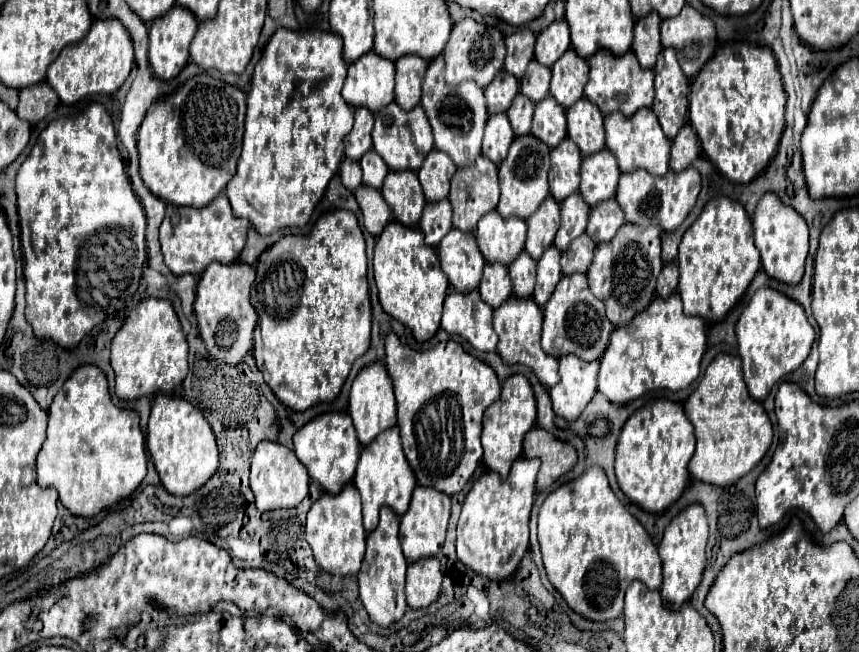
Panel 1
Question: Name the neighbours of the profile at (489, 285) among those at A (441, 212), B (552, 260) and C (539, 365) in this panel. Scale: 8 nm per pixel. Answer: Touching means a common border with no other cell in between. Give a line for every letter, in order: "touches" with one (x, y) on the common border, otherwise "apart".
A: apart
B: apart
C: touches (504, 301)

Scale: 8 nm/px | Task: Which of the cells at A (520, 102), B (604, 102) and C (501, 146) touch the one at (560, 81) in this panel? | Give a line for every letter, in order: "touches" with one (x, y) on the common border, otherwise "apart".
A: apart
B: touches (587, 77)
C: apart

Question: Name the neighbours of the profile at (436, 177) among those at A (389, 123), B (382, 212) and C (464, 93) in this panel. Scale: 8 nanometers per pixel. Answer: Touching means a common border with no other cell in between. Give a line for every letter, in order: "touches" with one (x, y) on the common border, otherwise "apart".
A: touches (424, 159)
B: apart
C: touches (448, 156)

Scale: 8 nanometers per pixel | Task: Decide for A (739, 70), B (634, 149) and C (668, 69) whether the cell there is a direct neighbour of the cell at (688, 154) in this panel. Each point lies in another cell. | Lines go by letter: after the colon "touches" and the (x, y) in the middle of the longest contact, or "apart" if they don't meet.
A: touches (697, 136)
B: touches (669, 155)
C: touches (680, 129)

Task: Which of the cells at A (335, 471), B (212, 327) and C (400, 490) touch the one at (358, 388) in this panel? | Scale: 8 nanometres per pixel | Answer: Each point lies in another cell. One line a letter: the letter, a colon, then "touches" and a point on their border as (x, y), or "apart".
A: touches (354, 428)
B: apart
C: touches (379, 434)

